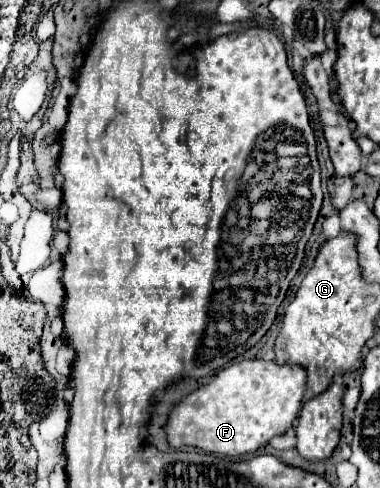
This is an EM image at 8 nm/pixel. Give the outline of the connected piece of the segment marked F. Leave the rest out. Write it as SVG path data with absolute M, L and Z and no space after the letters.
M247 359L219 371L207 385L185 395L169 413L167 443L173 449L195 447L203 453L241 457L255 453L275 435L283 435L299 415L307 373L303 367Z

